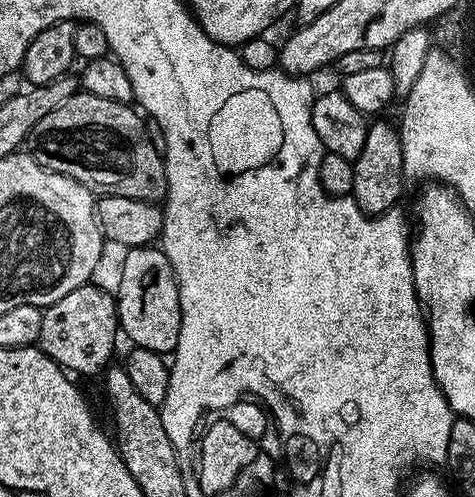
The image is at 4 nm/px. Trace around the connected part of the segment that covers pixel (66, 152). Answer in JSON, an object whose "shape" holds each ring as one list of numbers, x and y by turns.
{"shape":[[78,91,69,101,62,103,58,111,50,111,46,119,32,128,30,152,42,167,66,175,82,183,87,189,101,189,99,192,104,195,122,195,126,199,160,203,168,195,164,158,161,150,154,147,149,126,144,126,143,120,145,118,131,104,123,105,110,99,98,99,98,95]]}

